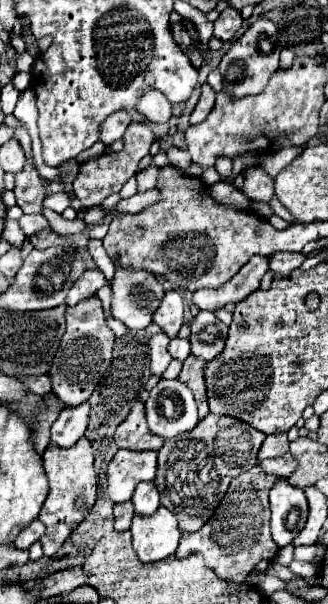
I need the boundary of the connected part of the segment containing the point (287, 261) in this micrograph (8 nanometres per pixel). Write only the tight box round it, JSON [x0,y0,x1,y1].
[268,252,302,278]

